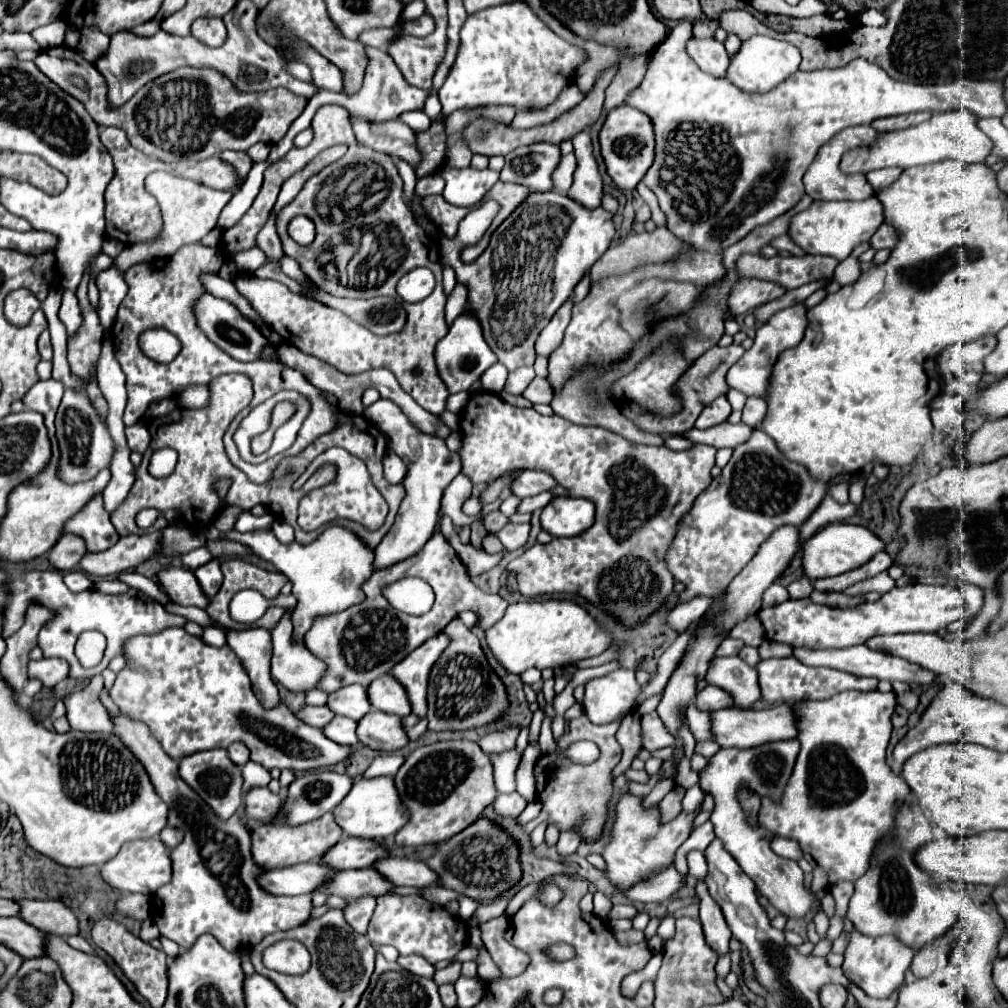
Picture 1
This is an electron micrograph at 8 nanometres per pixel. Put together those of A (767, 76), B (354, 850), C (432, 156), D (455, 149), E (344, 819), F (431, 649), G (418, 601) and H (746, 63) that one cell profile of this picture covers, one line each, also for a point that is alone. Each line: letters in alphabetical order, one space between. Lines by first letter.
A H
B
C
D
E
F
G

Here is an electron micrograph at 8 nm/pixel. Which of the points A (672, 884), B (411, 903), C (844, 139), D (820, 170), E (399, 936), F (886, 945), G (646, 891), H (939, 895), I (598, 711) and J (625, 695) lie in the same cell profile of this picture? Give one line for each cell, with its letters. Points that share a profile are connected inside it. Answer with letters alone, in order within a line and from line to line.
A G
B E
C D
F
H
I J

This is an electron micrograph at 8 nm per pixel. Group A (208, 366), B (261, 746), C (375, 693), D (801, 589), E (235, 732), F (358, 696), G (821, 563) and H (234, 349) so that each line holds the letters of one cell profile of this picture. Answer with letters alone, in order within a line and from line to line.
A
B E
C
D
F
G
H

